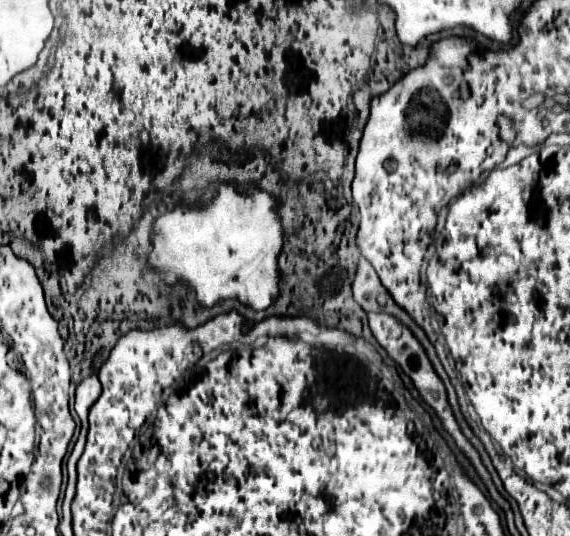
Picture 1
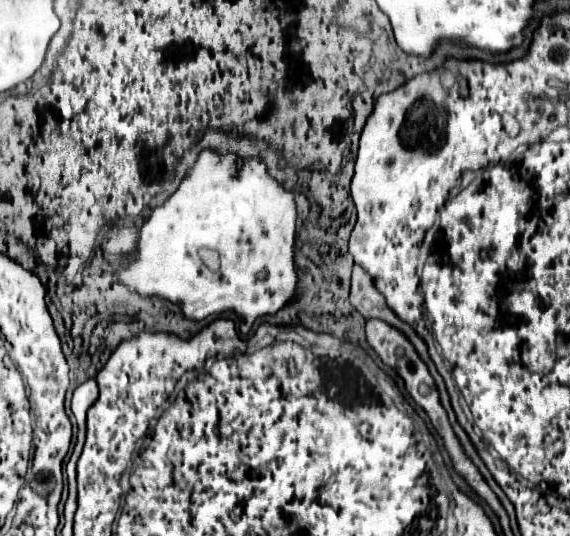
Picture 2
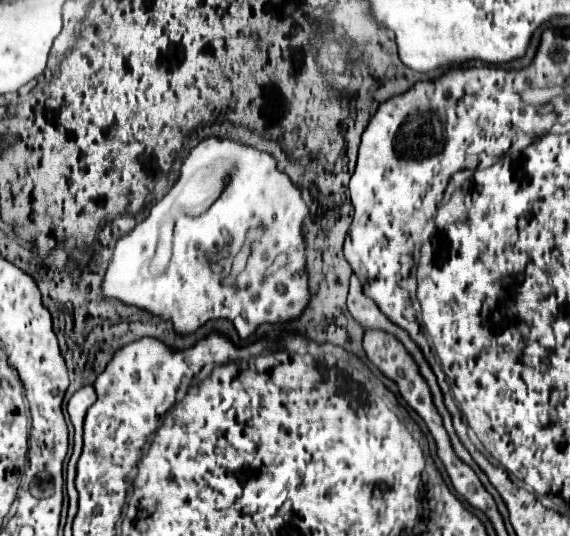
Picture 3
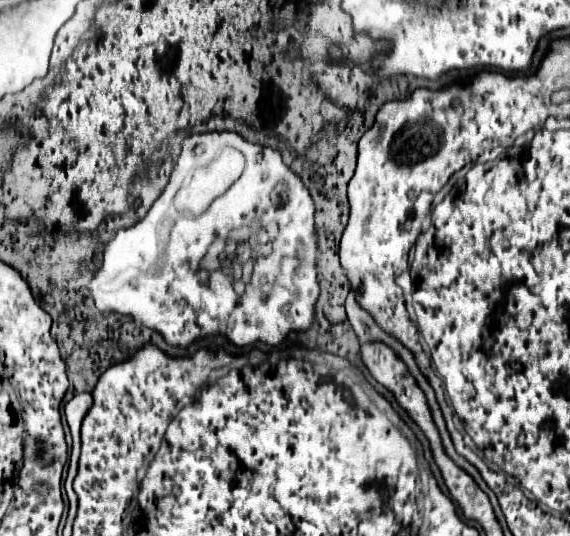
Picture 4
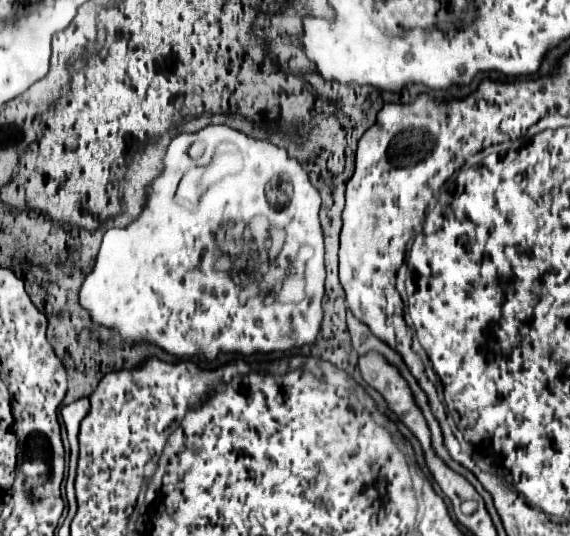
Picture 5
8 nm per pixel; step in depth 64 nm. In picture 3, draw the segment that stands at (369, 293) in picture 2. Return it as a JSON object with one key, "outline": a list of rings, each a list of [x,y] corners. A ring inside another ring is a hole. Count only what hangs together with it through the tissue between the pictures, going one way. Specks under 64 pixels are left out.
{"outline":[[[356,276],[350,278],[350,294],[348,294],[348,310],[350,314],[362,324],[364,330],[368,328],[380,328],[386,332],[394,332],[396,326],[378,312],[378,306],[374,306],[374,300],[368,300],[368,296],[362,292],[362,284]]]}

